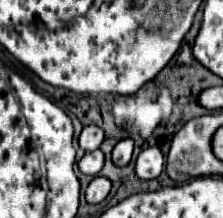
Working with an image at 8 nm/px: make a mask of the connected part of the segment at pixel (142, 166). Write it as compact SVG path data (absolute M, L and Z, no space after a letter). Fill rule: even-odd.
M158 147L144 149L136 159L136 175L140 179L156 179L164 171L164 155Z

